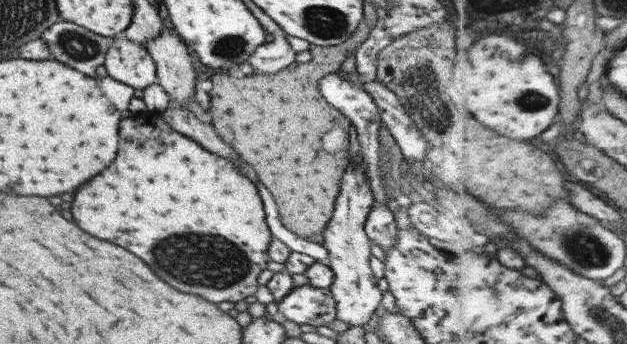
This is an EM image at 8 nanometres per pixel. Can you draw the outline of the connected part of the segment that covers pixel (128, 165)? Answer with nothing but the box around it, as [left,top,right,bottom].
[72,111,272,303]

